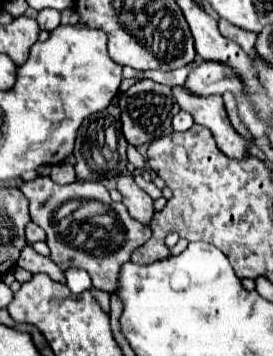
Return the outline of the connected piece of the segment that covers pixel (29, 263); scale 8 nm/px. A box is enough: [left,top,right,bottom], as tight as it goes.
[18,246,66,284]

